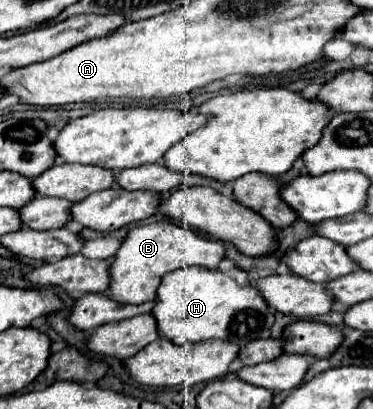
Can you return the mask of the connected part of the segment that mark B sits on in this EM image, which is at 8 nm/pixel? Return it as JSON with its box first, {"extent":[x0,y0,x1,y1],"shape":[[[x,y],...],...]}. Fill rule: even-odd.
{"extent":[108,221,226,303],"shape":[[[162,221],[162,223],[150,223],[140,225],[128,231],[122,247],[116,253],[116,261],[110,267],[112,283],[108,289],[108,295],[120,303],[146,303],[156,299],[156,291],[160,285],[160,279],[176,269],[202,265],[202,267],[218,267],[218,263],[224,259],[226,249],[224,243],[218,239],[208,239],[184,225]]]}

